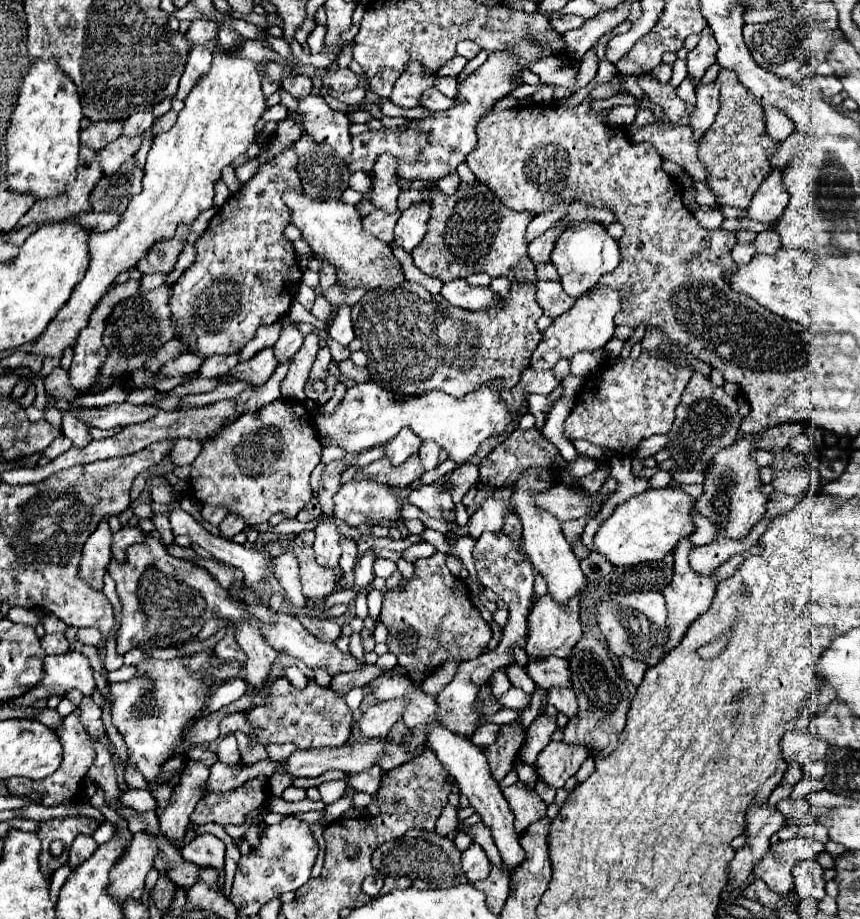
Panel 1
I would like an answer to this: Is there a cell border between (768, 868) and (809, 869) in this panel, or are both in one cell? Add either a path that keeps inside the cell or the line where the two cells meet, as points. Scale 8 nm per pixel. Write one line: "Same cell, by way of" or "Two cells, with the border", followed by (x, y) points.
Two cells, with the border (793, 889), (793, 867), (796, 866), (798, 862), (809, 859), (817, 859)

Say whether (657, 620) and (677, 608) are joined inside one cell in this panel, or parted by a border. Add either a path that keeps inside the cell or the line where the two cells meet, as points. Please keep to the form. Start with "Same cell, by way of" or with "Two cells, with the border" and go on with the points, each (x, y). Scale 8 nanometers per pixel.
Two cells, with the border (663, 592), (663, 595), (666, 599), (669, 630), (668, 645), (665, 649), (666, 652)

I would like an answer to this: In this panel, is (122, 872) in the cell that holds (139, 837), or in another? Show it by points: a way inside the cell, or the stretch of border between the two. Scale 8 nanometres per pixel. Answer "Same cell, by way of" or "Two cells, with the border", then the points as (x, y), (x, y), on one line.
Same cell, by way of (137, 859)

